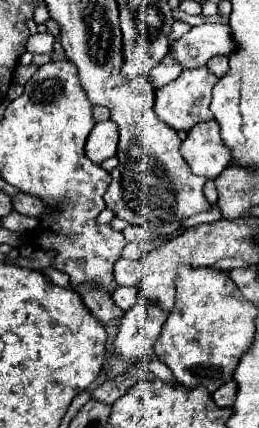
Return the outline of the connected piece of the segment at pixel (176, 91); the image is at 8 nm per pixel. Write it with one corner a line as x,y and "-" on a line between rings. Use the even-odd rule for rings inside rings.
199,67
199,69
191,69
191,71
185,69
175,81
171,81
169,85
155,91
157,117
177,131
191,131
191,127
195,127
197,123
211,121
213,115
209,111
209,103
211,103
211,89
215,83
217,83
217,77
211,75
211,71
207,67

